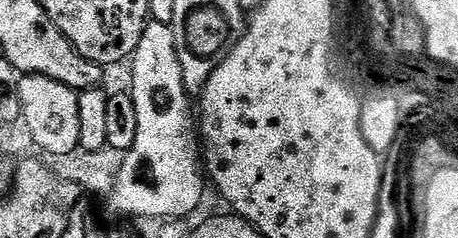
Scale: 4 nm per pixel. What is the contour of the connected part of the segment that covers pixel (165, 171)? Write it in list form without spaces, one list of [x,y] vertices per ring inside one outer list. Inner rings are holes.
[[[152,21],[145,24],[143,37],[139,37],[139,45],[131,56],[131,66],[131,94],[135,101],[135,113],[139,113],[139,134],[135,137],[133,148],[124,152],[122,165],[108,188],[109,207],[115,214],[126,215],[132,221],[185,219],[200,205],[205,195],[206,180],[199,166],[198,136],[189,135],[190,96],[183,85],[183,69],[179,65],[179,53],[175,53],[175,33],[170,24]]]

